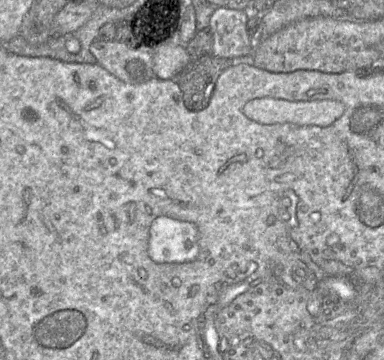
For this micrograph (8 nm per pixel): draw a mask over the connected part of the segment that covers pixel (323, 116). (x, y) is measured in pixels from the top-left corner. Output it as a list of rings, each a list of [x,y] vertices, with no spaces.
[[[308,100],[308,101],[286,101],[286,105],[279,105],[279,113],[272,115],[274,119],[267,122],[271,124],[292,123],[299,126],[320,126],[326,127],[336,121],[344,112],[345,106],[336,100]]]

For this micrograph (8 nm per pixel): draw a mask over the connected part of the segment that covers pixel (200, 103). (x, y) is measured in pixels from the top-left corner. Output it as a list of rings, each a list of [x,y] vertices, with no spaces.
[[[204,55],[193,59],[174,79],[179,86],[185,107],[201,111],[207,107],[220,74],[232,60]]]

